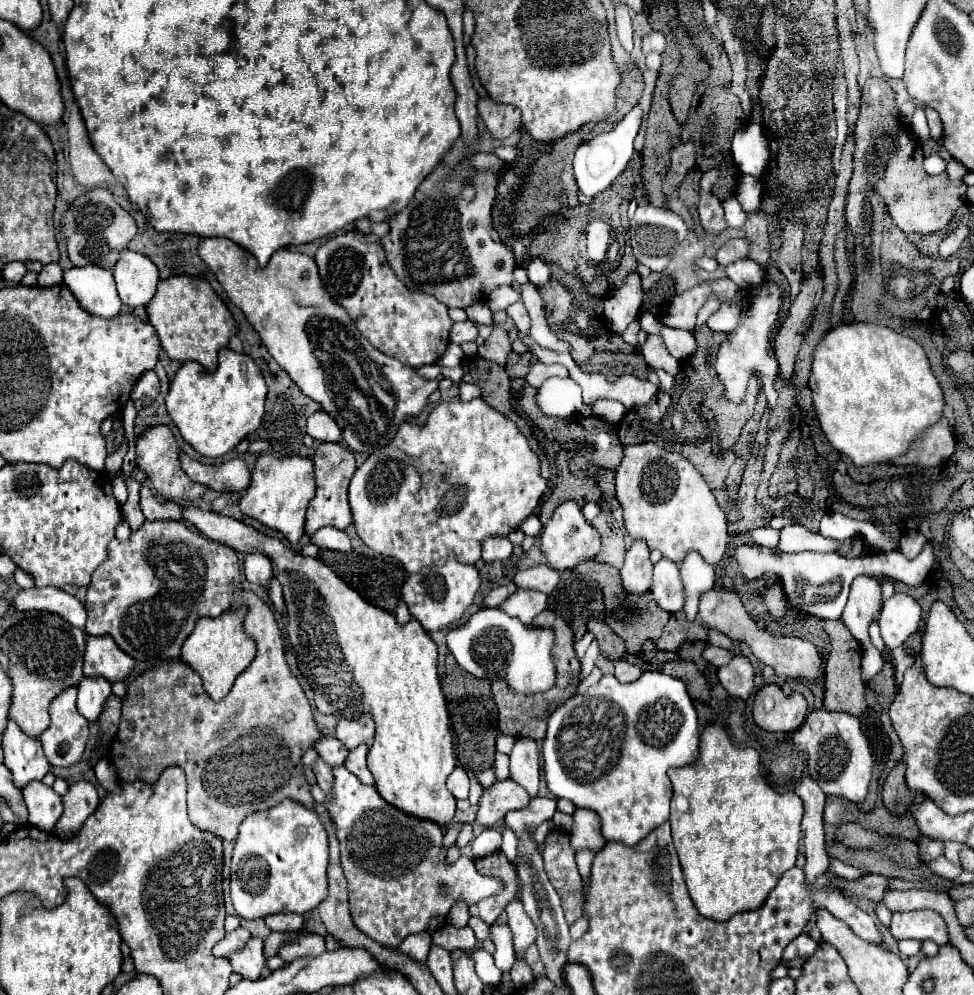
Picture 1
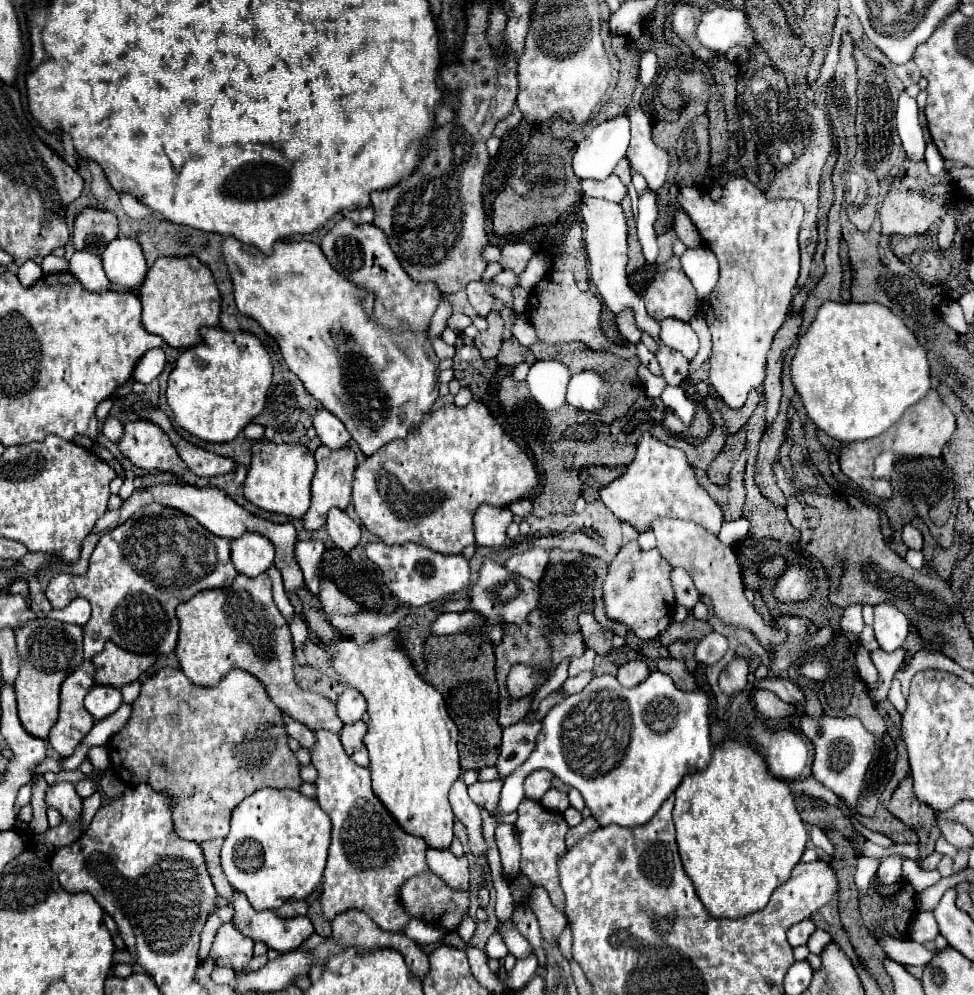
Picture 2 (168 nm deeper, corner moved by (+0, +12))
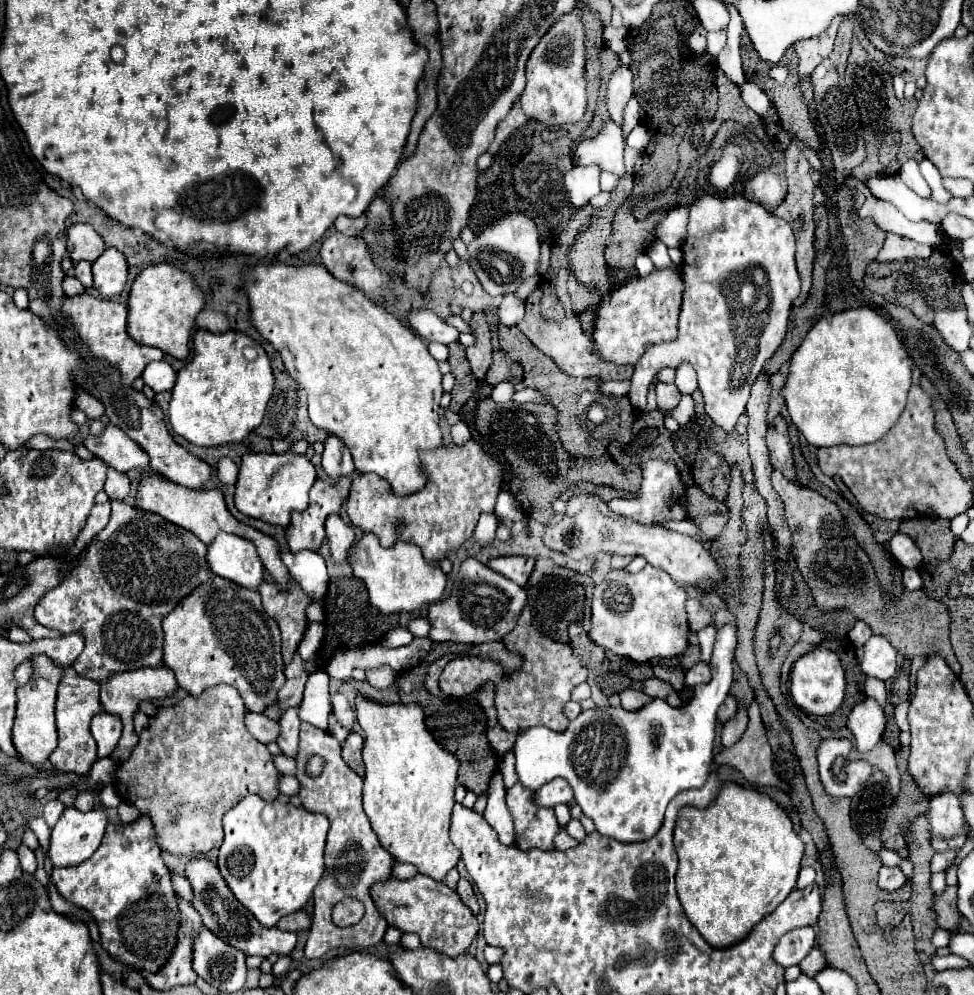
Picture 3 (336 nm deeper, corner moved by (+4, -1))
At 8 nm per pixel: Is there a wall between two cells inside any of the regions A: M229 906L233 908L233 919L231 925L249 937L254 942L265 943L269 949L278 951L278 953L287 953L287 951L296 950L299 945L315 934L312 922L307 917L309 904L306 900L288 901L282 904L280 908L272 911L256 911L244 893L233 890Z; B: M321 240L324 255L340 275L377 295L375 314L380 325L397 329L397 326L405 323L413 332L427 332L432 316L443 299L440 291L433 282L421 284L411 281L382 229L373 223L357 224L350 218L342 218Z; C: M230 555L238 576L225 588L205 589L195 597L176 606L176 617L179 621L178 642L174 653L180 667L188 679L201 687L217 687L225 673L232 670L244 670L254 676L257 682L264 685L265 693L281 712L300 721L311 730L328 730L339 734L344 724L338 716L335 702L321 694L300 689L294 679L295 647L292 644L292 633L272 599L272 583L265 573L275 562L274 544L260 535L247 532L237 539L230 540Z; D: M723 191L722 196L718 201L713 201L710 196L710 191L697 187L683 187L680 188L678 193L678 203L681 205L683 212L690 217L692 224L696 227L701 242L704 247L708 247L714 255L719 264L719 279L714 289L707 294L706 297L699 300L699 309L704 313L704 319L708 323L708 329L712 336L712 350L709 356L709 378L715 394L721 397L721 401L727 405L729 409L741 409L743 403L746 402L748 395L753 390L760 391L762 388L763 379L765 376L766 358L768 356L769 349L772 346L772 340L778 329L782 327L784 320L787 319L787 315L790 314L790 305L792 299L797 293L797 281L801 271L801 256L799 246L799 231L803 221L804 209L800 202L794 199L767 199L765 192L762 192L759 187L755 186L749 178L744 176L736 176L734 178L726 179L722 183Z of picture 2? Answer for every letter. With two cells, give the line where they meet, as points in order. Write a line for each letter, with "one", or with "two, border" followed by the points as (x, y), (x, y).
A: two, border (274, 912), (284, 918), (298, 915), (306, 916)
B: one
C: two, border (264, 572), (254, 577), (242, 572), (239, 573)
D: one

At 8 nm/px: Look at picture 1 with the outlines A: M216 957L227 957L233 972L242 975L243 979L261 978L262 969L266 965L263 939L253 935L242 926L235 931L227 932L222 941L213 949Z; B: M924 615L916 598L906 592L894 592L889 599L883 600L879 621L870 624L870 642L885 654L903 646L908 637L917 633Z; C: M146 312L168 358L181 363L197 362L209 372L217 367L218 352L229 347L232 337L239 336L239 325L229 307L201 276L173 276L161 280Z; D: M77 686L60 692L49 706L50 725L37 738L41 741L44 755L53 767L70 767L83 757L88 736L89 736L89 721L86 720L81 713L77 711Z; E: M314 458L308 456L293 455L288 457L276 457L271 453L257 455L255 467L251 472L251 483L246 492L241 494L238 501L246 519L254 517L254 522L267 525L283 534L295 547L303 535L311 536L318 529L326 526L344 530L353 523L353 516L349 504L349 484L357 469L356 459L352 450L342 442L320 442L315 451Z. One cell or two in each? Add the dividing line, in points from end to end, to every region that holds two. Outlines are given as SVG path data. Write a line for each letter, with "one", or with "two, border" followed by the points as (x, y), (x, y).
A: two, border (252, 938), (242, 948), (226, 956)
B: two, border (877, 622), (879, 632), (888, 649)
C: one
D: one
E: two, border (313, 459), (316, 490), (306, 510), (304, 518), (305, 534)

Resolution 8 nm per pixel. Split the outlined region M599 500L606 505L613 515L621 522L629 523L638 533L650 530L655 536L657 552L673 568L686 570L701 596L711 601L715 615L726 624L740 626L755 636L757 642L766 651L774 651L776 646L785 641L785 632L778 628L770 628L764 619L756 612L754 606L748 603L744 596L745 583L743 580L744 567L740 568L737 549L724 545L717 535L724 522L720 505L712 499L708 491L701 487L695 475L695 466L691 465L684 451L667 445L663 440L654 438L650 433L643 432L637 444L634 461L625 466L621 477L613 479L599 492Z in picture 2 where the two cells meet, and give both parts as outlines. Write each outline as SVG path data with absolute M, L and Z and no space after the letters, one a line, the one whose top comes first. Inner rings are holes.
M643 432L634 461L625 466L621 477L613 479L599 492L599 500L621 522L629 523L638 533L649 530L657 518L685 519L718 535L724 522L720 505L701 487L684 451Z
M657 518L649 526L649 530L655 536L655 549L660 552L660 556L671 567L682 568L688 572L701 596L710 599L711 607L721 621L748 630L768 652L783 644L785 632L775 627L770 628L744 596L744 567L740 568L738 557L734 553L737 552L736 548L724 545L717 535L685 519Z

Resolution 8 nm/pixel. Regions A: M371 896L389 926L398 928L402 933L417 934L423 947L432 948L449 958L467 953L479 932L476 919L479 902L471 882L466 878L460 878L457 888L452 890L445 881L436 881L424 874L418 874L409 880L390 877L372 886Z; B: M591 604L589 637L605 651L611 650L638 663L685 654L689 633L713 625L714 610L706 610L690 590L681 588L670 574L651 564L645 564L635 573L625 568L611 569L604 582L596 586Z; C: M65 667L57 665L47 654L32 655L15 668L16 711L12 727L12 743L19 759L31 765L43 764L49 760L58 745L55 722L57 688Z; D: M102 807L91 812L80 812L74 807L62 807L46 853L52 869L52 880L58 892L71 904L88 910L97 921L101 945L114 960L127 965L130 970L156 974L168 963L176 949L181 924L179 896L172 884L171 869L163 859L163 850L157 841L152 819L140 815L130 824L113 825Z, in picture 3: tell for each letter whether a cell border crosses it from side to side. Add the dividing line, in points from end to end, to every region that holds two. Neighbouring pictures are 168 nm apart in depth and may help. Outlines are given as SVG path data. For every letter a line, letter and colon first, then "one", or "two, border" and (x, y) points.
A: two, border (455, 889), (461, 901), (475, 915)
B: two, border (691, 595), (684, 603), (687, 626), (691, 631)
C: two, border (28, 660), (32, 675), (27, 682), (17, 687)
D: two, border (109, 823), (99, 844), (88, 857), (79, 864), (53, 868)

